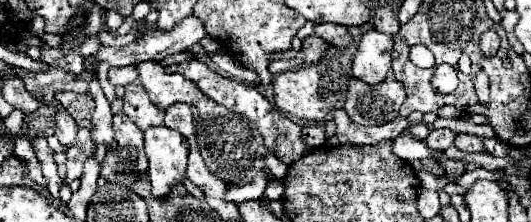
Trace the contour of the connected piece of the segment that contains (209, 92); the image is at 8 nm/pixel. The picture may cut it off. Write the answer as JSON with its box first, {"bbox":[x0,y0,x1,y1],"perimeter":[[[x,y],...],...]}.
{"bbox":[178,60,310,164],"perimeter":[[[184,60],[182,64],[178,64],[178,72],[180,72],[182,76],[186,76],[188,80],[196,82],[196,86],[198,86],[206,96],[210,96],[214,102],[224,104],[224,106],[230,108],[237,114],[248,118],[250,122],[258,124],[256,128],[258,128],[258,132],[262,132],[262,136],[266,138],[266,144],[268,144],[270,148],[276,146],[276,144],[274,144],[274,136],[286,134],[286,136],[288,136],[288,142],[276,150],[278,156],[280,156],[280,160],[282,160],[284,164],[292,164],[294,160],[298,160],[300,156],[304,156],[304,154],[310,150],[310,146],[302,140],[302,128],[300,128],[296,122],[292,122],[290,118],[282,116],[278,110],[274,110],[272,104],[270,104],[254,86],[236,82],[236,80],[228,80],[228,78],[224,78],[224,76],[212,72],[212,70],[206,66],[206,62],[202,62],[202,60]]]}

